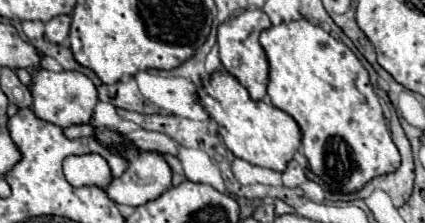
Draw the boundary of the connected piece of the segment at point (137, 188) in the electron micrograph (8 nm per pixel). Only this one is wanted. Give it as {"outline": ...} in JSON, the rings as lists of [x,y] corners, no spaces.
{"outline":[[[126,150],[122,156],[130,162],[130,168],[120,178],[113,179],[106,190],[117,204],[142,206],[172,186],[172,172],[162,154]]]}

